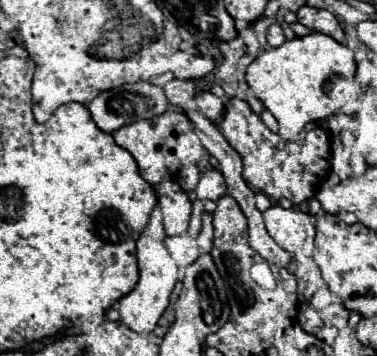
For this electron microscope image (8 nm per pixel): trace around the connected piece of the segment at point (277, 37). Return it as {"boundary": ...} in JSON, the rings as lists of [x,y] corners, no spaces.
{"boundary":[[[271,25],[269,29],[267,29],[267,43],[271,45],[271,47],[275,47],[275,45],[281,45],[285,41],[285,37],[283,37],[283,29],[281,29],[281,25]]]}

